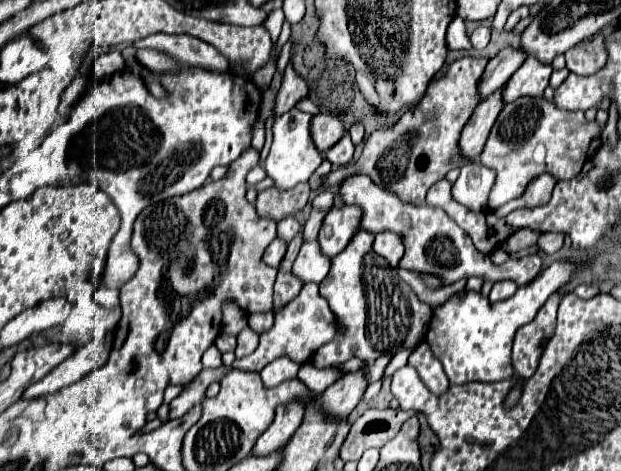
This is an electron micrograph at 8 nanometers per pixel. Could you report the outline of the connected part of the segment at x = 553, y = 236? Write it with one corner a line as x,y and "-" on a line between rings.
543,233
539,237
537,245
539,245
541,251
545,251
545,253
551,255
551,253
557,253
563,247
563,239
565,239
563,233

